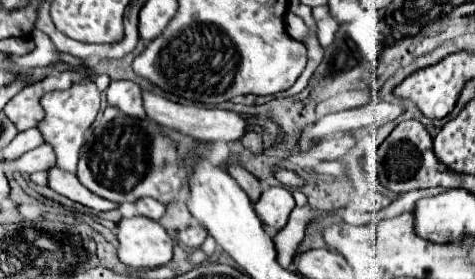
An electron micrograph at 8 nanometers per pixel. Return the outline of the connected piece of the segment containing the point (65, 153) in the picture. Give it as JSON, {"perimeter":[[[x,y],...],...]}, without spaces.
{"perimeter":[[[93,81],[77,83],[75,87],[67,91],[49,91],[45,93],[45,119],[37,125],[39,131],[45,137],[45,143],[49,143],[55,151],[57,165],[63,165],[63,171],[75,173],[79,149],[85,141],[85,131],[95,121],[101,105],[101,95],[97,85]]]}

